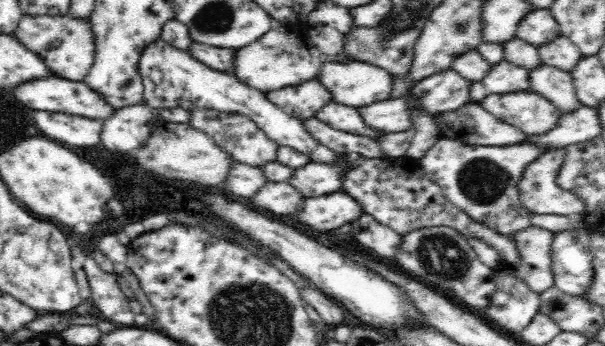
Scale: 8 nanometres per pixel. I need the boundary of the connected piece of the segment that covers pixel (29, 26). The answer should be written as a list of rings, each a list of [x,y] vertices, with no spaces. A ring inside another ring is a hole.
[[[23,16],[16,28],[16,36],[28,48],[43,57],[44,61],[66,78],[72,81],[82,81],[95,61],[96,43],[95,28],[92,17],[88,16]]]

